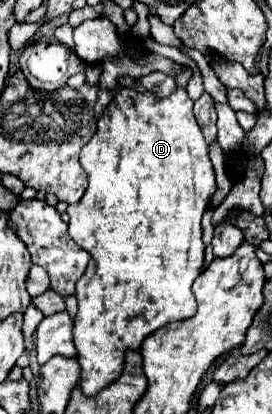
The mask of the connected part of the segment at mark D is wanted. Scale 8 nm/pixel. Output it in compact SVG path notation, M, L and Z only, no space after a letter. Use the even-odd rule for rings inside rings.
M99 16L99 18L93 18L93 20L85 20L83 24L79 24L75 28L75 52L77 56L89 64L89 66L99 66L101 68L101 78L99 78L99 88L101 90L115 90L115 98L119 100L113 100L109 102L109 106L105 108L101 120L97 122L97 132L93 134L93 138L81 148L81 166L83 170L87 172L87 178L89 178L89 186L83 194L83 198L75 204L71 204L67 208L67 214L69 214L69 236L75 240L75 244L79 244L81 248L85 248L89 254L91 254L91 260L89 260L89 266L85 270L85 274L79 278L77 282L77 300L79 300L79 312L75 316L75 328L73 328L73 338L75 338L75 348L77 348L77 358L81 362L81 388L83 388L83 394L85 396L93 396L97 394L101 388L105 388L107 384L111 384L115 378L119 378L121 374L121 368L123 368L123 356L125 356L125 350L131 348L131 350L139 350L141 342L151 334L155 332L157 328L169 324L169 322L177 322L177 320L185 320L185 318L191 318L197 310L197 304L195 304L195 296L191 292L191 284L195 282L195 278L201 274L201 268L203 268L203 252L205 252L205 244L201 240L201 216L207 208L207 200L209 196L215 192L215 170L213 170L213 164L209 160L209 146L207 142L203 140L203 132L193 116L193 100L187 96L187 90L177 86L173 94L169 94L165 100L157 100L157 96L153 96L153 92L135 92L131 88L121 88L121 76L129 76L133 80L139 80L141 76L145 74L151 74L151 72L165 72L167 76L177 76L181 74L185 68L177 62L173 62L171 58L165 58L165 56L159 56L159 54L153 54L153 52L147 52L147 50L141 50L137 58L131 56L131 48L127 44L127 38L121 34L119 36L119 30L117 26L105 18L105 16Z

